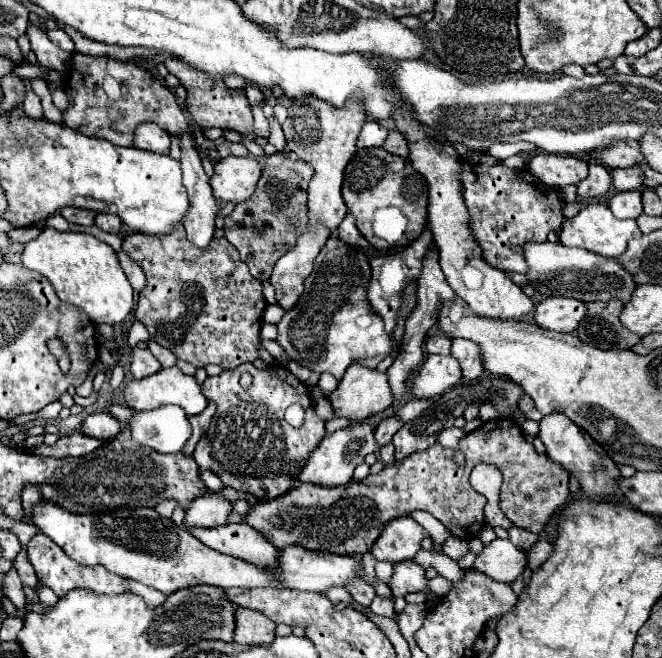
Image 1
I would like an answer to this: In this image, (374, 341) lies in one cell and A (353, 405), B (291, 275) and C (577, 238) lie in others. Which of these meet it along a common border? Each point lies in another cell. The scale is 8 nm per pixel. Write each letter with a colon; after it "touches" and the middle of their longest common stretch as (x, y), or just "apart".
A: touches (358, 364)
B: touches (309, 274)
C: apart

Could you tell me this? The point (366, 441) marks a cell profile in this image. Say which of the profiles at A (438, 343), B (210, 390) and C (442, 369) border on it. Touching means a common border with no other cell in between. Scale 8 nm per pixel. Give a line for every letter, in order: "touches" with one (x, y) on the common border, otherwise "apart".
A: apart
B: touches (318, 445)
C: apart

